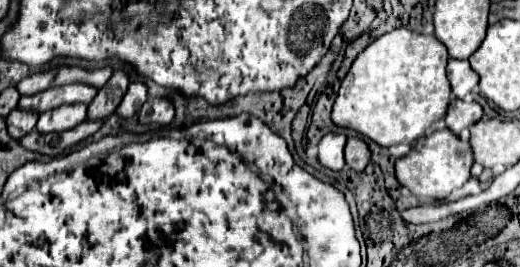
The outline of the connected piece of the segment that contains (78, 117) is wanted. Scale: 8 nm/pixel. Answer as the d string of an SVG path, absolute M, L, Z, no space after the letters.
M61 106L57 110L47 110L37 120L37 130L41 134L71 130L73 126L81 124L85 120L87 106Z

